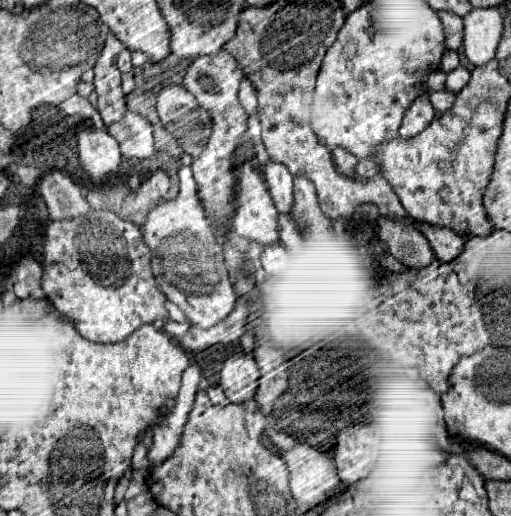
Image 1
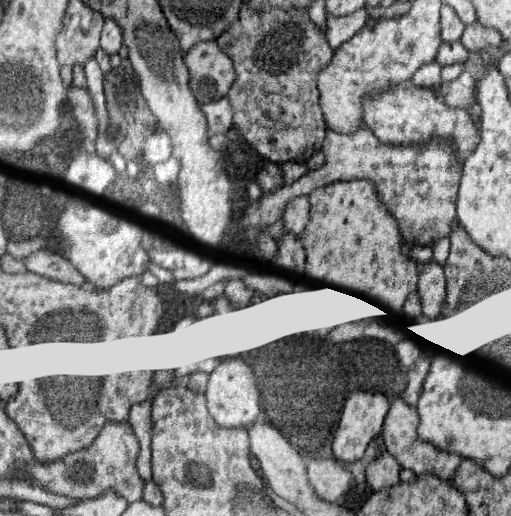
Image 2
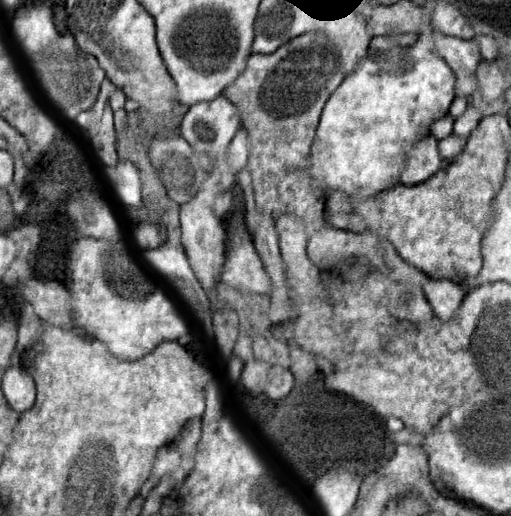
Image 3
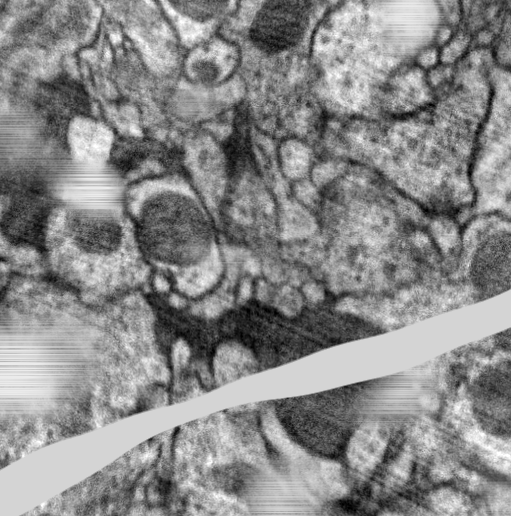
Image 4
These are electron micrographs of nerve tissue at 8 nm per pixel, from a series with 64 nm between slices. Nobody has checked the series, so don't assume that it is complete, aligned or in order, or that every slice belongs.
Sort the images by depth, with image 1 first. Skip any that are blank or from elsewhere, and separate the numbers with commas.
1, 3, 4, 2

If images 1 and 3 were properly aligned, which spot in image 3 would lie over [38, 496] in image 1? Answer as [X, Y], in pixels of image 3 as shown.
[44, 515]

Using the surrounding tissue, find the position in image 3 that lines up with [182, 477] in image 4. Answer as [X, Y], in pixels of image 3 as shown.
[203, 489]

